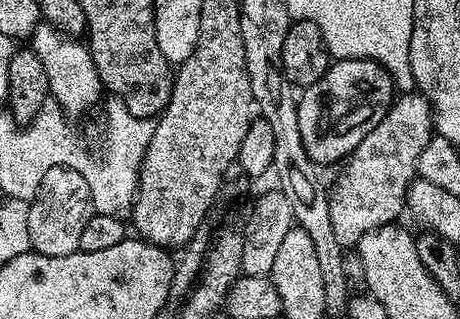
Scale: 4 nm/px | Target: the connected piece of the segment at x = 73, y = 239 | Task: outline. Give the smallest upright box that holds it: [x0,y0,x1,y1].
[27,167,93,257]

